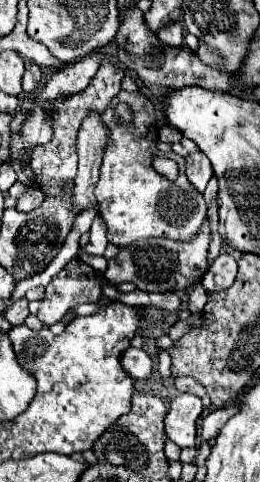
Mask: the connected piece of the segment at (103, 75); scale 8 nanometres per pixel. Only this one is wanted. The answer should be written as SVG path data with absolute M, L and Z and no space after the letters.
M102 65L98 69L98 73L94 75L94 79L90 81L90 85L82 93L76 93L74 97L68 97L66 101L58 101L58 109L54 109L54 117L50 117L50 121L54 121L52 139L46 145L36 145L30 151L30 159L28 159L28 165L34 173L34 181L36 181L38 189L42 189L44 195L54 195L54 197L62 195L64 183L74 181L76 163L78 163L78 155L76 155L78 129L88 113L102 113L110 105L112 97L116 97L120 93L122 77L124 77L122 65L120 67L118 65Z

